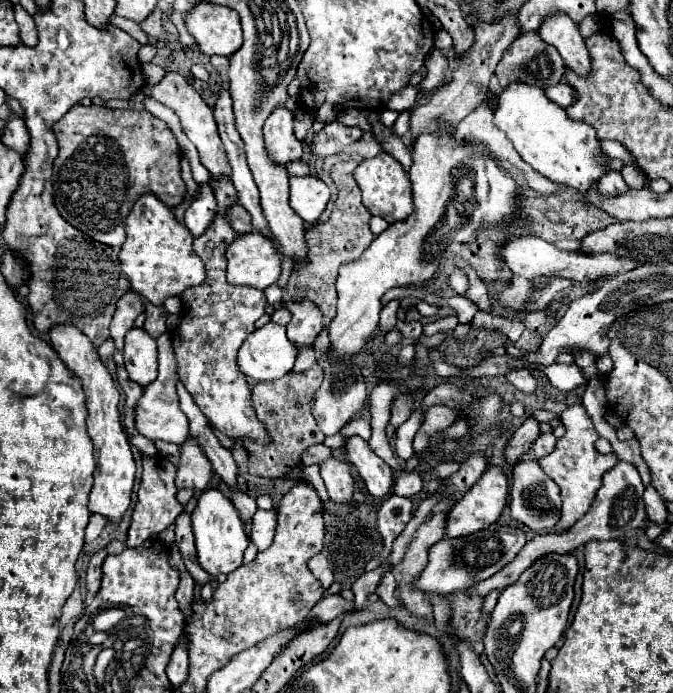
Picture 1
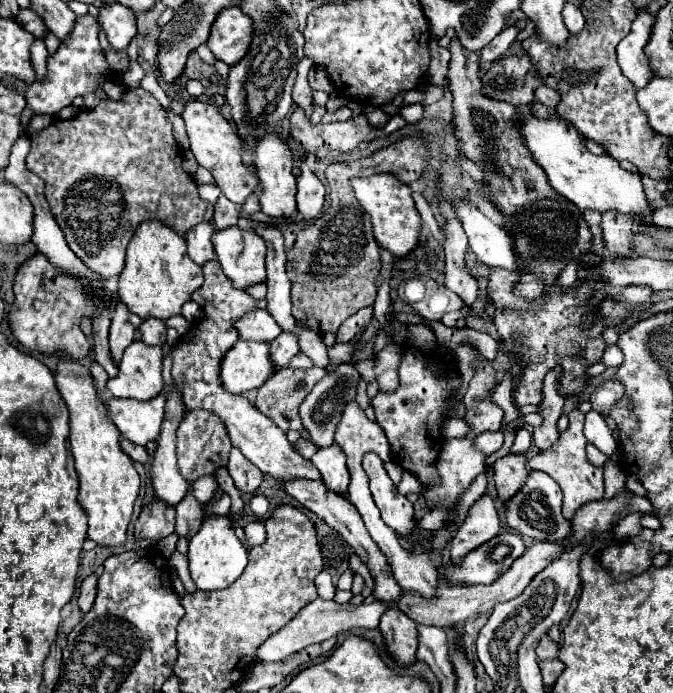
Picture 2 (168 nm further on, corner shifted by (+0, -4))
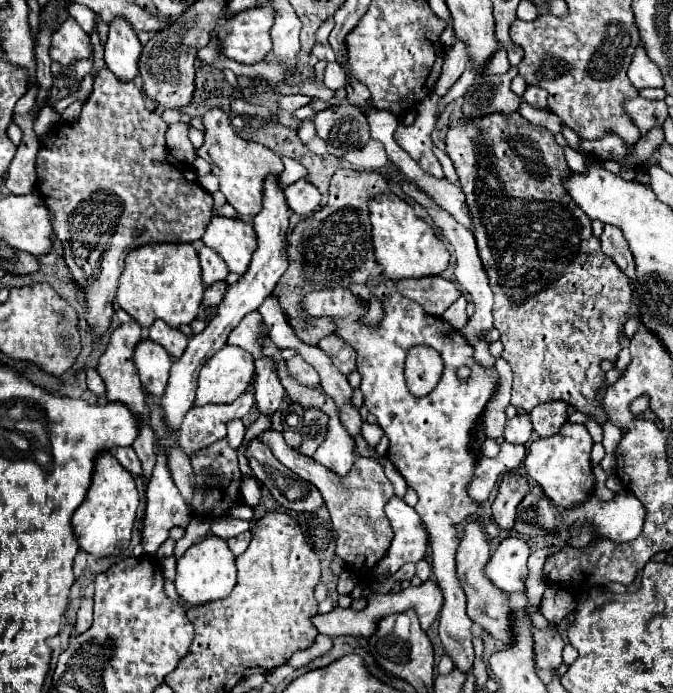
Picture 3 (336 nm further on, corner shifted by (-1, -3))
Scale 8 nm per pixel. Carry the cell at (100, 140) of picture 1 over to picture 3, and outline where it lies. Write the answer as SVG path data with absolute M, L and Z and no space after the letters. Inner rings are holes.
M106 67L98 73L96 81L94 81L94 91L90 95L90 99L84 103L82 107L82 115L76 123L68 125L60 125L54 131L46 133L40 139L40 151L38 151L38 159L36 159L36 171L38 171L38 191L44 195L44 201L52 213L52 225L54 225L54 233L56 237L62 241L62 249L64 249L64 263L70 271L70 279L78 285L78 289L82 289L84 293L84 301L86 301L86 311L84 311L84 319L90 325L90 331L96 337L102 337L110 331L112 325L112 301L116 297L116 287L118 287L118 277L124 271L124 259L132 249L138 249L142 245L150 245L150 243L194 243L202 237L206 225L210 223L212 217L212 195L206 193L204 189L200 189L200 185L196 183L196 175L194 173L182 173L180 171L180 163L168 153L166 149L166 141L164 141L164 133L166 133L168 125L162 121L162 117L156 111L148 111L146 107L146 95L142 91L142 87L134 81L130 83L122 83L120 79L114 77L114 73L110 73Z

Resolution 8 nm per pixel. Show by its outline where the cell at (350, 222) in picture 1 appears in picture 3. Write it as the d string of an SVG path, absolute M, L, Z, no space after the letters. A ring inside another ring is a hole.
M338 169L332 177L330 183L330 199L326 203L326 207L314 211L310 217L302 219L292 233L288 233L288 269L282 275L282 279L278 281L276 289L272 291L272 295L278 299L284 315L288 317L288 323L294 327L298 339L302 339L308 345L316 345L322 337L330 335L334 325L328 319L306 319L302 313L302 297L310 291L318 291L318 289L328 289L328 287L348 287L350 283L366 283L366 279L370 277L372 269L378 265L376 257L374 257L374 247L372 247L372 225L370 225L370 217L368 217L368 201L374 199L376 195L386 191L386 179L378 173L358 173L352 169Z

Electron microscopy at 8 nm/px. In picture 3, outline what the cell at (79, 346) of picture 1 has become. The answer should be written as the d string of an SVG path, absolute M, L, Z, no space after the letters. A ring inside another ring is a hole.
M112 453L100 455L96 459L92 485L86 493L86 499L82 501L82 505L76 509L72 517L72 529L80 549L94 557L122 555L130 545L138 503L140 503L140 495L136 491L136 483L132 475L120 467L120 463L114 459Z

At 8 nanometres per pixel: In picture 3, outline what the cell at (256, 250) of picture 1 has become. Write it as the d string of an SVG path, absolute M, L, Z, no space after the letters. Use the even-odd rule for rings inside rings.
M212 215L202 239L206 247L214 249L230 271L244 275L256 251L256 233L252 223L242 219L230 219Z

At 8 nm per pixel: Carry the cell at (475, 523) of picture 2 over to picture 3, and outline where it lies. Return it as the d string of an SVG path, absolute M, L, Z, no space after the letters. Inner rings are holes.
M480 521L468 523L456 553L456 569L458 569L458 579L466 591L468 597L468 617L478 623L486 633L490 633L494 639L498 639L504 645L512 645L514 641L514 627L512 627L512 609L508 605L508 595L504 591L498 591L498 587L490 585L484 567L490 559L490 543L486 541L486 533Z

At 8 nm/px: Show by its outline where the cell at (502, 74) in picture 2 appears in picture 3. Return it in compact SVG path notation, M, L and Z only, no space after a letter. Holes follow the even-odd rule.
M512 67L506 75L476 77L476 81L464 93L462 117L466 121L480 119L492 113L514 113L520 107L520 97L510 91L510 81L516 77Z

